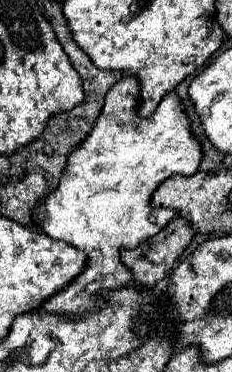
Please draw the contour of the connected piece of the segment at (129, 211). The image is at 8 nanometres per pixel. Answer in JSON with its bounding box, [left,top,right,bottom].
[33,75,203,315]

